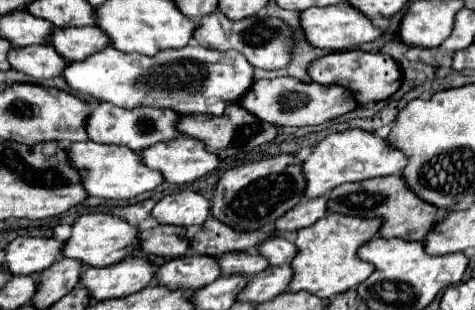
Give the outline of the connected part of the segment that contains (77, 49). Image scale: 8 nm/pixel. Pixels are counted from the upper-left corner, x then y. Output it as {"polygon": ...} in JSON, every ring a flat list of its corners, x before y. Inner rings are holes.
{"polygon":[[69,27,55,29,53,35,49,35,49,41,45,41,45,45,57,49,57,53,61,53,61,57,65,57,71,63,105,49,107,39,97,27]]}

